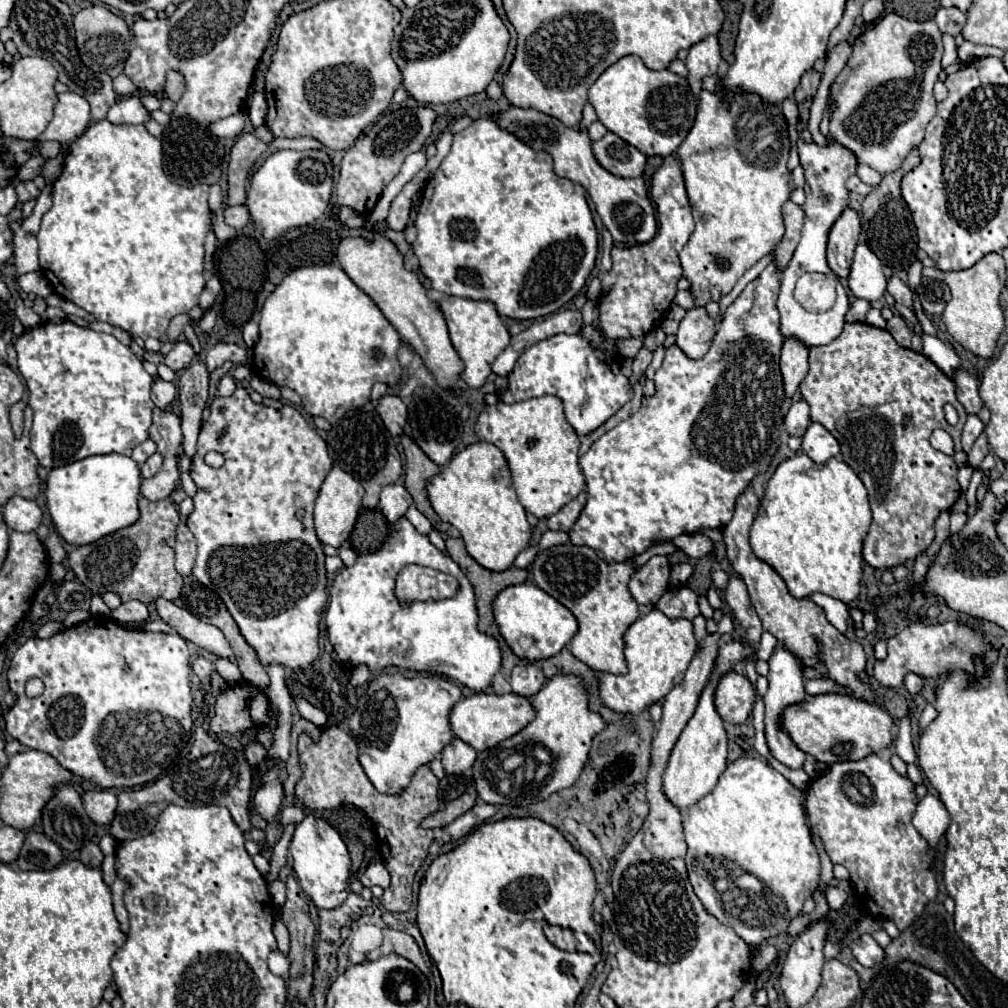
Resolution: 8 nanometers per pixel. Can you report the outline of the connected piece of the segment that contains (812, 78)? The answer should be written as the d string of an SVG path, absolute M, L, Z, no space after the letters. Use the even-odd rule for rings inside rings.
M809 69L809 71L801 77L799 87L795 89L795 101L801 103L801 101L805 101L805 99L815 99L817 89L819 89L819 85L821 85L821 77L823 77L823 73L819 73L819 71L815 71L815 69Z

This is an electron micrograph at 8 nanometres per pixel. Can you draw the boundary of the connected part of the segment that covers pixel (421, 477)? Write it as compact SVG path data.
M403 437L403 447L405 447L405 487L411 493L417 509L433 523L433 527L441 533L449 529L447 523L439 519L439 515L433 511L429 497L427 497L427 479L439 473L439 467L415 445L411 437Z

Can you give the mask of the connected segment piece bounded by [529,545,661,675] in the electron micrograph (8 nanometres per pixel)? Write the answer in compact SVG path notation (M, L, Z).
M559 545L539 553L531 565L531 577L545 593L563 603L579 621L579 631L571 639L571 653L599 673L625 675L627 661L623 655L625 649L625 631L639 619L639 605L627 589L629 577L635 573L635 565L645 565L651 555L657 555L657 547L637 555L635 563L605 563L589 547L579 545Z

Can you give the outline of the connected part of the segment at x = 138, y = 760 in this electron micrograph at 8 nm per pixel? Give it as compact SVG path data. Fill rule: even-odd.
M101 617L63 629L49 639L27 639L9 659L7 673L9 689L19 697L5 715L7 733L29 749L51 753L77 777L103 789L129 789L155 781L177 759L191 737L193 695L189 649L177 633L125 629ZM31 677L39 677L45 683L43 695L25 695L25 683Z

